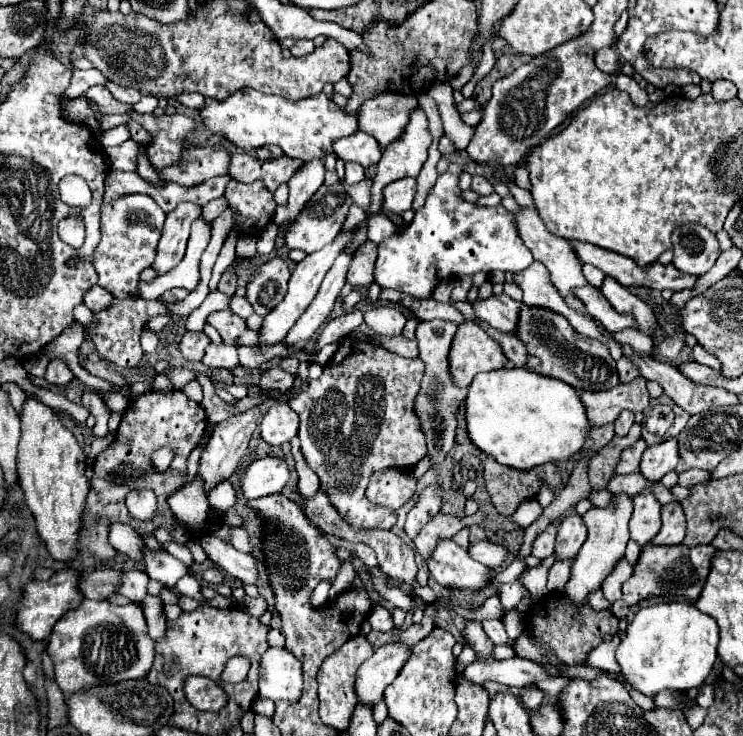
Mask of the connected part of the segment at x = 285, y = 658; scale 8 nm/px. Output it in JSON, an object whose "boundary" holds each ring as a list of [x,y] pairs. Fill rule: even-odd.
{"boundary":[[[269,647],[261,659],[259,697],[271,701],[297,701],[303,691],[301,663],[287,651]]]}

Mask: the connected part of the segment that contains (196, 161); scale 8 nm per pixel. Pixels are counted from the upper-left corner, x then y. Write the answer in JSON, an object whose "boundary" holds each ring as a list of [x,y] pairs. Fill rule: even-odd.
{"boundary":[[[219,143],[213,147],[189,147],[179,163],[163,169],[159,175],[165,181],[173,181],[183,187],[193,187],[211,177],[227,175],[229,157],[231,153]]]}

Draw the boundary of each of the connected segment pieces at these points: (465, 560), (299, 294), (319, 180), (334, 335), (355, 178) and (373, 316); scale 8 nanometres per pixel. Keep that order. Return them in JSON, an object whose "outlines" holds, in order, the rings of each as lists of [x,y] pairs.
{"outlines":[[[[445,539],[437,543],[433,559],[427,563],[431,577],[449,589],[479,591],[493,579],[493,569],[469,557],[467,549]]],[[[341,231],[341,235],[337,235],[337,239],[329,245],[325,245],[321,251],[307,255],[301,263],[295,265],[291,279],[289,279],[289,291],[285,295],[285,299],[269,313],[265,315],[265,323],[261,327],[261,339],[259,345],[269,345],[269,343],[281,343],[285,339],[285,335],[289,333],[289,329],[295,325],[295,321],[301,317],[301,313],[309,307],[309,303],[313,301],[313,297],[319,291],[319,285],[323,281],[323,277],[327,275],[327,271],[331,269],[331,265],[335,263],[335,259],[345,253],[345,247],[349,247],[349,239],[353,239],[353,231]]],[[[321,159],[307,161],[305,167],[301,167],[301,171],[297,171],[289,179],[289,201],[287,205],[277,207],[275,221],[283,223],[287,219],[289,221],[295,219],[305,209],[305,203],[313,197],[313,193],[323,185],[323,177],[325,177],[323,161]]],[[[349,311],[349,313],[341,315],[341,317],[329,321],[329,323],[321,329],[321,333],[319,333],[319,337],[317,337],[317,349],[315,349],[315,351],[319,351],[319,349],[321,349],[323,345],[327,345],[327,343],[337,343],[339,339],[347,337],[347,335],[349,335],[351,331],[355,331],[355,327],[359,327],[361,323],[363,323],[363,311]]],[[[345,163],[345,181],[347,183],[359,183],[365,177],[365,169],[357,163]]],[[[379,305],[373,307],[365,313],[365,323],[369,329],[373,329],[377,335],[387,335],[387,337],[397,337],[401,335],[403,327],[405,327],[405,315],[395,309],[395,307],[387,307],[387,305]]]]}

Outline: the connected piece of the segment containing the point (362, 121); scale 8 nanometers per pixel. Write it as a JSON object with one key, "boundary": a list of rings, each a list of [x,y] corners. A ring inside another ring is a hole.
{"boundary":[[[377,95],[359,107],[359,129],[373,135],[381,147],[387,147],[403,135],[415,107],[415,95]]]}

